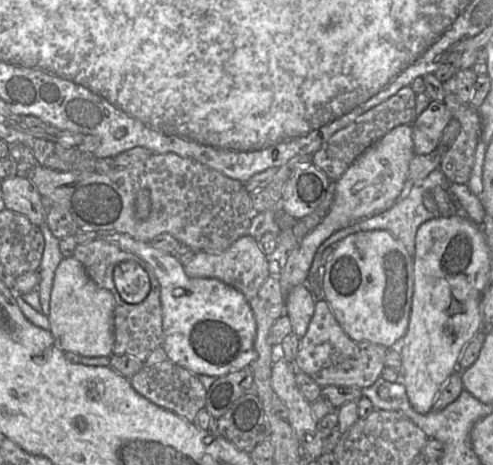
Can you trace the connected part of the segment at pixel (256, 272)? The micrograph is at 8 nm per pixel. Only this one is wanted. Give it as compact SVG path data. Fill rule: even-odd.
M246 235L236 240L229 248L221 252L200 251L185 264L184 270L190 278L215 278L226 285L241 291L250 301L262 284L270 276L270 258L261 250L258 240Z

